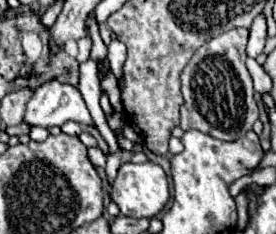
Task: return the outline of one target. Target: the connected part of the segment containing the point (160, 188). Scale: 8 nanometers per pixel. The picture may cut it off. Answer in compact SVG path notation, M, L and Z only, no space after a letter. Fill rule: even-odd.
M124 162L118 170L114 184L110 186L110 200L118 204L124 216L132 216L132 218L154 218L166 206L168 198L170 198L170 190L168 190L166 174L154 162L144 162L144 164Z

